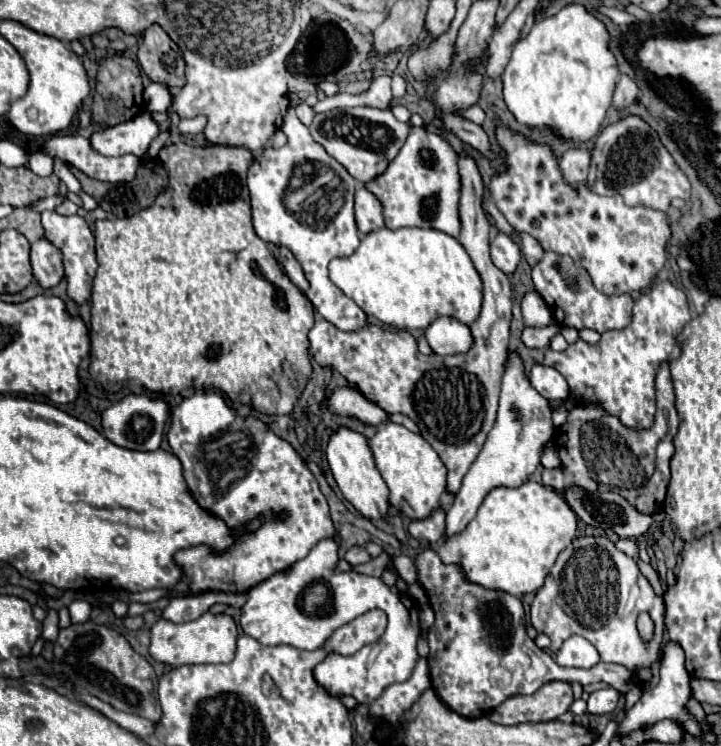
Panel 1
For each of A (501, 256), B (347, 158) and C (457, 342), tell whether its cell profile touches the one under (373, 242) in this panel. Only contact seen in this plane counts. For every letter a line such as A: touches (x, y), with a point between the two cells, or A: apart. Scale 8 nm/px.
A: apart
B: apart
C: touches (447, 316)

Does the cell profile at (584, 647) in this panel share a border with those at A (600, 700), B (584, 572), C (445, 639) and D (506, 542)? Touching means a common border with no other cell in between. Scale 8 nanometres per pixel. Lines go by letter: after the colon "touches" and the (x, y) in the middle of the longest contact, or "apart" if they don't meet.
A: apart
B: touches (586, 640)
C: touches (573, 667)
D: apart

